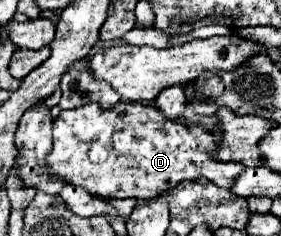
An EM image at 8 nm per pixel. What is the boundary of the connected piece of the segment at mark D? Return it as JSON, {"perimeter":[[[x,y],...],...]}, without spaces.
{"perimeter":[[[86,103],[82,107],[62,111],[54,121],[54,149],[48,153],[50,171],[70,185],[84,187],[92,191],[92,195],[100,195],[104,199],[116,197],[134,197],[134,199],[154,199],[160,193],[176,187],[182,181],[198,181],[206,179],[218,187],[232,189],[232,183],[244,167],[240,163],[224,163],[214,157],[216,147],[210,131],[202,125],[178,123],[158,111],[154,105],[142,103],[118,103],[114,107],[102,107],[100,103]]]}

